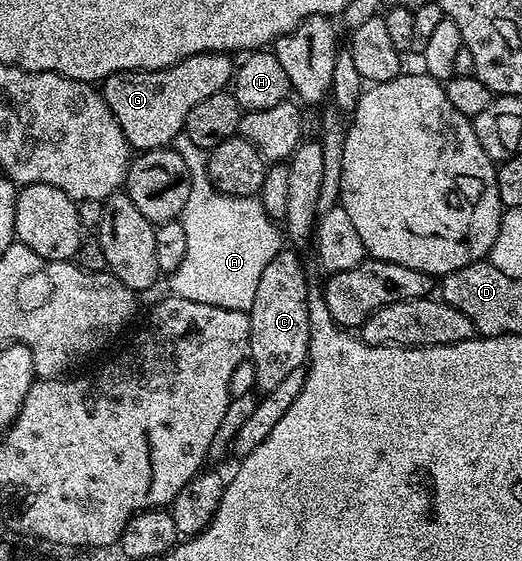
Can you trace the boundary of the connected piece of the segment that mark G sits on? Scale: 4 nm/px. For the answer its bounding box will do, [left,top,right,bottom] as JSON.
[101,51,237,152]

